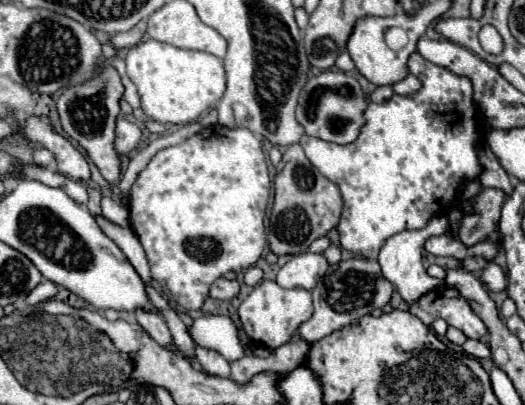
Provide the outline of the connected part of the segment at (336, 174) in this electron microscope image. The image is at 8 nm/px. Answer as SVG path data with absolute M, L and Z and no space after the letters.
M418 52L408 58L408 72L420 80L420 90L408 96L394 94L382 104L370 102L364 110L364 126L358 138L350 144L334 144L314 136L304 134L300 146L304 148L308 160L340 188L344 208L338 222L340 246L360 254L362 258L376 258L384 240L390 236L424 228L432 216L450 210L452 202L458 200L464 184L468 180L478 180L482 166L478 162L478 144L484 144L484 122L474 104L472 82L466 76L458 76L448 68L426 62Z

